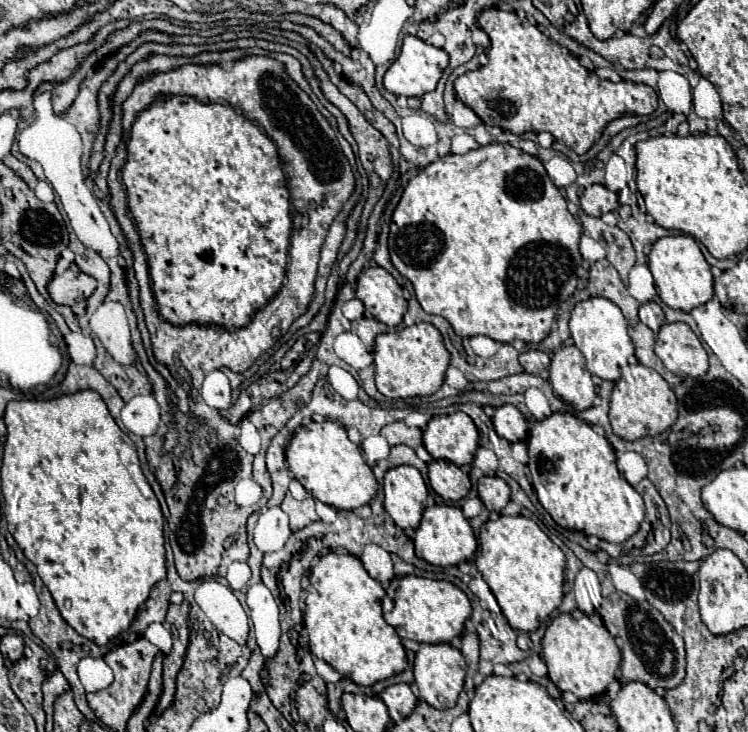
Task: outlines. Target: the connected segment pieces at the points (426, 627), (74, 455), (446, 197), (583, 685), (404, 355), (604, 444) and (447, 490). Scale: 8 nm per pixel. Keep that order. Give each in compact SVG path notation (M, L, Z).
M398 576L390 582L386 598L382 600L384 620L398 632L400 638L410 638L426 644L446 644L460 636L464 622L472 614L468 596L450 582L428 580L416 576Z
M82 390L70 396L62 396L56 400L24 400L24 402L10 402L6 406L4 422L8 428L6 444L4 444L4 458L2 458L2 496L4 496L4 514L8 522L8 532L14 536L18 546L22 548L24 556L38 568L38 576L48 586L56 608L60 610L62 618L72 626L80 636L92 640L98 646L108 644L120 632L128 630L136 618L138 608L148 600L150 590L166 578L166 556L164 556L164 516L160 504L156 500L154 490L150 488L146 476L142 474L138 454L134 442L118 428L114 418L110 416L104 400L94 390Z
M488 144L476 150L470 150L462 156L458 154L448 154L432 164L428 164L424 170L420 170L406 186L402 200L398 208L394 210L392 224L390 224L390 238L388 238L388 248L390 248L390 258L394 268L412 282L414 292L422 308L430 314L438 314L450 322L454 332L462 338L470 338L476 334L488 336L496 342L510 344L512 340L524 340L524 342L542 342L550 330L552 322L556 320L556 310L562 300L566 300L574 290L576 290L576 268L582 264L582 256L578 252L578 242L582 236L580 224L572 218L572 214L566 208L566 198L560 194L560 190L552 184L548 178L542 162L536 156L526 154L524 150L518 150L510 144Z
M574 610L570 614L558 614L546 628L542 638L542 658L548 666L550 680L562 690L572 692L578 698L592 698L606 692L606 686L614 680L620 668L622 654L612 634L594 624L586 614Z
M414 324L396 332L386 332L376 338L374 366L376 366L376 388L388 398L414 398L434 394L446 376L450 364L450 352L444 346L442 334L432 324Z
M554 412L546 420L534 422L528 446L528 468L532 486L544 510L562 528L598 536L606 542L624 542L634 536L644 520L642 496L624 480L616 468L616 454L604 436L598 436L584 420Z
M434 460L428 464L428 480L432 490L450 502L458 502L470 492L468 474L446 460Z

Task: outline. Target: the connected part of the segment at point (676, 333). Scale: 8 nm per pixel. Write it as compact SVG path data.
M664 324L656 336L656 356L676 376L704 376L708 354L688 324Z

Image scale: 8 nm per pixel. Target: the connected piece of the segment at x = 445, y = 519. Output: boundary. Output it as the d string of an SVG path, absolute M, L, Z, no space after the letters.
M430 506L424 510L422 514L422 522L416 530L414 536L414 548L416 548L416 556L426 560L428 564L434 566L456 566L464 560L470 560L476 552L476 538L472 534L470 522L464 518L462 510L456 506Z

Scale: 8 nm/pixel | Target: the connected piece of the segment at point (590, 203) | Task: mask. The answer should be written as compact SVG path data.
M594 184L584 190L584 194L580 196L580 206L590 216L600 216L604 212L612 212L612 210L620 208L616 192L608 190L606 186L600 186L600 184Z

